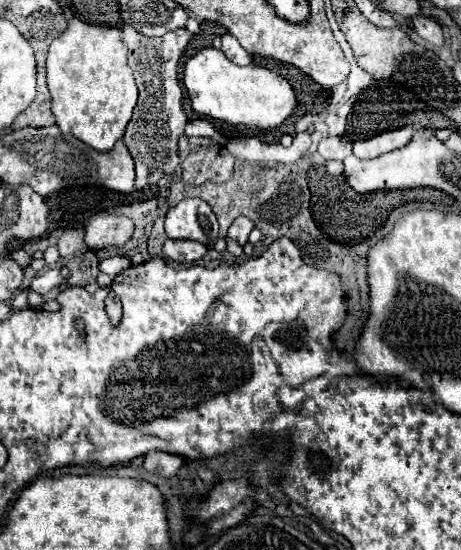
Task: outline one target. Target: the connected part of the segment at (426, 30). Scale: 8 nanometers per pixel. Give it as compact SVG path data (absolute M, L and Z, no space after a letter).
M416 17L416 19L412 19L412 23L414 23L414 29L418 31L418 35L424 41L428 41L436 47L444 45L444 33L442 33L442 27L438 23L434 23L430 19L424 19L424 17Z

